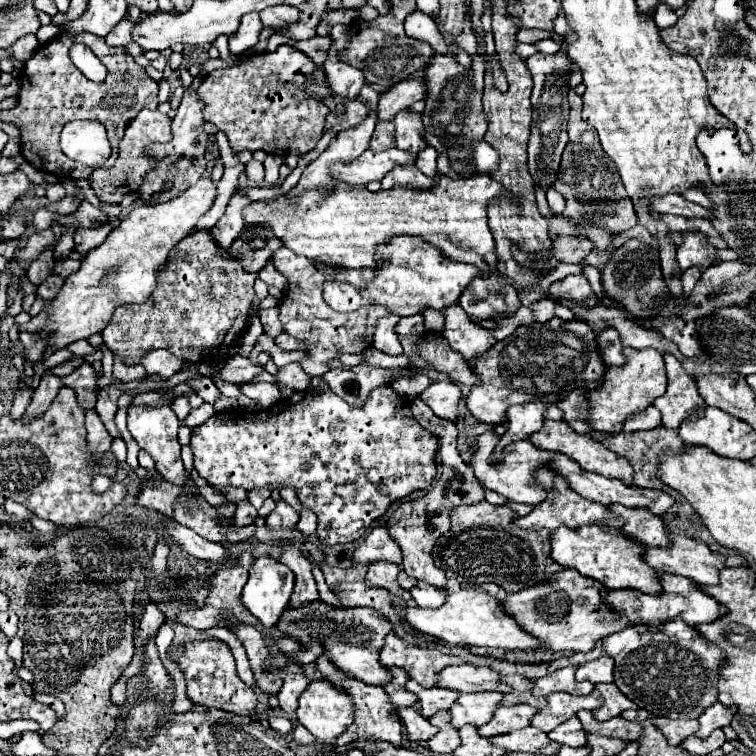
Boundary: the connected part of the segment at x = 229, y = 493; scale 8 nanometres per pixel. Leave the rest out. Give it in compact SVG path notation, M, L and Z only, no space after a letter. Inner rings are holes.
M223 487L219 491L221 491L221 495L227 501L233 501L233 503L239 503L241 499L247 499L247 491L245 489L239 489L239 487Z

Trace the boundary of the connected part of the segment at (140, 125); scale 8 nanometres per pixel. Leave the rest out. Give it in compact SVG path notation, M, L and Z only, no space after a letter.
M143 109L131 123L129 127L125 129L125 137L121 139L121 145L119 145L119 157L115 161L113 167L105 169L95 169L93 175L91 175L91 187L95 189L97 197L101 201L107 201L107 203L119 203L121 197L125 193L133 193L137 191L137 187L141 185L141 179L145 177L147 169L151 169L151 161L145 157L145 147L153 141L157 143L167 143L171 139L171 119L167 115L161 115L159 111L149 111L149 109Z

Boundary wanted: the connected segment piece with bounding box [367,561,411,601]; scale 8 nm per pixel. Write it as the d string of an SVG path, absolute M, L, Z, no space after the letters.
M375 561L369 565L369 573L367 573L367 585L377 585L387 589L391 595L401 597L403 601L409 601L411 595L399 587L397 583L397 575L399 575L399 565L389 563L389 561Z

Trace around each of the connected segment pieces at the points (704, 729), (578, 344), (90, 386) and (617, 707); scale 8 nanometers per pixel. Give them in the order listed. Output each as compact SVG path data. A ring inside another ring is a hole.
M719 701L717 703L713 703L711 707L707 707L701 715L699 715L699 731L695 733L697 737L709 737L711 735L711 731L715 731L715 729L719 729L719 727L725 727L725 725L729 725L731 723L731 717L735 715L735 707L725 707L725 705L721 705Z
M557 317L549 319L547 323L533 323L533 325L517 327L515 333L511 333L507 339L497 341L483 357L477 357L471 367L481 383L471 387L471 393L465 399L465 403L475 419L489 423L489 425L505 423L505 419L507 419L505 411L509 405L531 403L531 401L557 403L577 387L597 389L601 385L603 373L607 369L603 365L603 361L599 361L599 355L595 353L595 331L581 319L561 321Z
M84 361L71 375L63 377L63 385L71 387L77 395L77 401L83 409L94 409L99 389L96 372L91 364Z
M601 683L601 685L595 685L595 691L601 693L601 699L603 699L603 707L597 707L593 709L591 713L595 715L595 719L609 719L609 717L615 717L615 715L621 715L621 711L625 709L633 709L633 703L631 699L627 699L615 683Z

